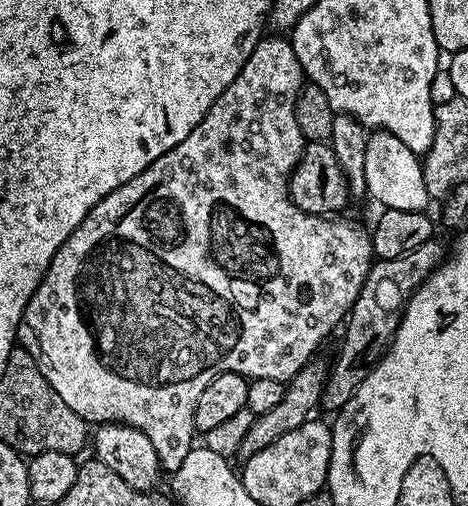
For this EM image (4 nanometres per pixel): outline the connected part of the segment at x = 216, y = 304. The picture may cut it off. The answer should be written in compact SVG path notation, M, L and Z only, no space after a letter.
M266 35L260 40L255 46L251 58L243 66L243 70L239 70L235 82L231 82L231 86L227 86L227 90L223 90L223 94L213 103L211 110L207 110L207 114L199 122L199 126L195 126L195 130L191 130L191 134L187 134L187 138L183 138L183 142L179 142L179 146L167 150L167 154L163 154L158 160L151 162L151 166L147 170L135 174L135 178L131 178L131 182L123 182L123 186L119 186L119 190L111 190L111 194L107 194L107 198L100 200L87 214L87 218L83 218L83 222L79 222L79 226L69 235L67 242L63 242L63 246L59 246L55 258L50 262L48 270L45 271L45 277L42 278L41 285L37 287L35 294L27 302L27 306L23 310L21 324L17 328L20 347L28 350L31 358L35 358L39 370L43 370L43 378L47 378L47 382L51 382L51 390L55 390L55 394L59 394L59 398L63 398L63 402L67 402L67 406L71 406L71 410L85 414L88 413L88 408L93 408L94 414L99 418L98 421L124 422L131 425L132 428L138 428L143 434L147 434L147 438L151 438L151 446L155 446L155 454L159 454L162 469L169 474L179 470L179 466L183 466L183 458L187 458L187 454L195 446L195 440L193 440L193 436L195 437L193 427L195 402L199 402L199 394L203 394L204 388L215 378L219 378L219 374L227 374L228 372L234 372L254 380L275 378L282 382L288 382L295 374L299 374L299 370L304 364L308 364L310 360L314 359L316 352L313 351L332 334L333 327L337 323L338 327L348 317L349 311L353 309L353 303L359 298L359 290L364 286L367 274L375 263L373 238L368 227L360 228L359 225L352 224L349 220L337 220L341 218L307 214L303 210L299 210L299 206L295 206L295 202L289 196L289 175L293 173L293 167L301 161L301 151L305 149L307 143L305 136L299 130L299 122L297 121L297 95L301 93L306 79L299 58L295 58L292 43L284 35L272 35Z

